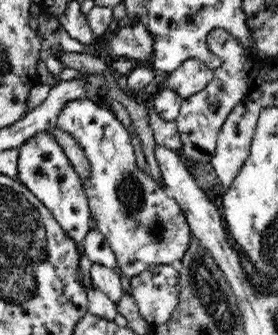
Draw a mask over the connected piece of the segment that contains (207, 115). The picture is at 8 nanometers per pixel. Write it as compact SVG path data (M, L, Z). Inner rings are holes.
M212 29L206 37L206 42L210 52L220 59L220 67L214 70L214 79L204 89L188 97L186 101L182 100L175 123L181 137L180 155L189 166L211 163L220 126L247 93L249 84L259 70L255 60L247 54L247 47L226 29Z

